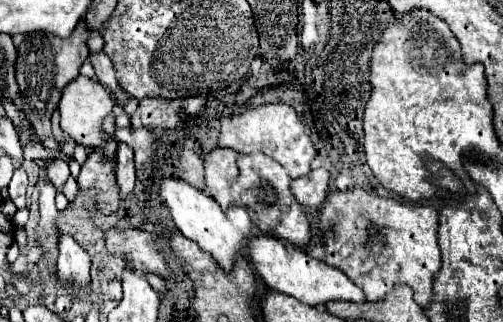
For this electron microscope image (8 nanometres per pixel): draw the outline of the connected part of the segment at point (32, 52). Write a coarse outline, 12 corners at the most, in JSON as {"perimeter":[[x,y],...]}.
{"perimeter":[[90,30],[26,34],[18,46],[20,112],[50,134],[60,92],[88,58]]}

